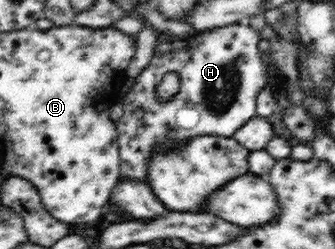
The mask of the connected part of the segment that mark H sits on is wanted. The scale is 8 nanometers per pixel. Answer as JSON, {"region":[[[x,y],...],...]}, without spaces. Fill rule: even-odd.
{"region":[[[248,22],[217,27],[208,31],[197,32],[186,39],[185,46],[178,50],[170,50],[155,54],[148,67],[140,74],[135,86],[127,94],[122,94],[123,115],[116,121],[119,132],[118,150],[121,156],[119,180],[140,181],[148,183],[147,164],[152,150],[172,143],[188,142],[192,137],[222,136],[232,138],[235,132],[246,124],[247,120],[257,116],[257,96],[266,86],[270,86],[268,75],[268,59],[263,50],[263,39],[260,32]],[[176,72],[180,78],[180,91],[173,100],[162,103],[156,99],[156,85],[164,74]]]}

